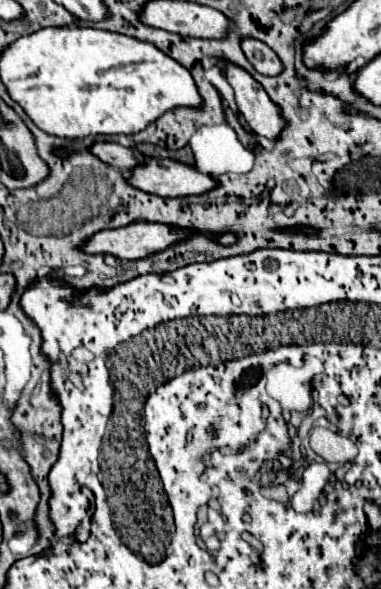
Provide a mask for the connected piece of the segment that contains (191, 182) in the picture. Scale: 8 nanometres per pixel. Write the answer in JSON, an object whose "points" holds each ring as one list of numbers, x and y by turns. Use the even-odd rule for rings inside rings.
{"points":[[150,158,144,168,134,168,134,176,128,180,134,188,156,196,200,196,218,186,218,182,176,160]]}

